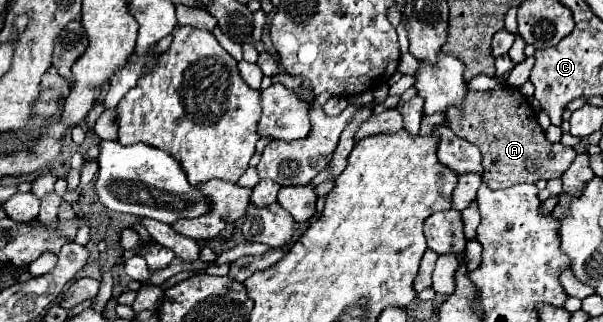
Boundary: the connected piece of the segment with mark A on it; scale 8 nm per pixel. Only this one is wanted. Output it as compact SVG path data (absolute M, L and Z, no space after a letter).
M499 87L491 91L467 91L461 109L447 109L447 125L457 137L477 145L483 153L483 181L493 189L517 183L535 183L539 179L561 177L575 159L575 149L561 143L549 143L537 123L535 111L517 87Z

